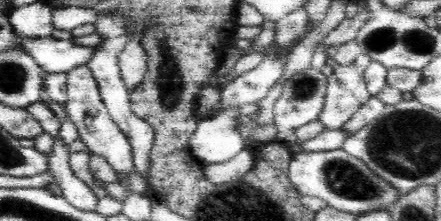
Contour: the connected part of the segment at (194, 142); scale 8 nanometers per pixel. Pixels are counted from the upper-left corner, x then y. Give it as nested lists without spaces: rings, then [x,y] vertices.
[[[233,106],[209,119],[200,120],[188,142],[191,154],[206,165],[234,159],[240,151],[245,150],[239,116],[240,107]]]

